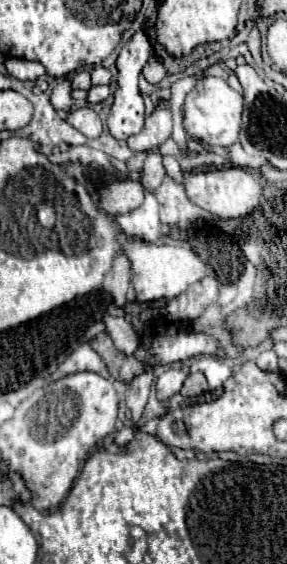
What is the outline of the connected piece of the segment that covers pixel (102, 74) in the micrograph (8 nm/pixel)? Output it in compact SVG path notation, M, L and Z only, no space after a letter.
M99 66L99 68L93 68L93 72L91 72L91 82L93 84L109 84L111 82L111 72L107 70L107 68L103 68L103 66Z

